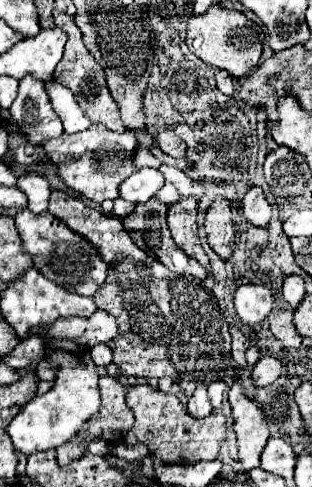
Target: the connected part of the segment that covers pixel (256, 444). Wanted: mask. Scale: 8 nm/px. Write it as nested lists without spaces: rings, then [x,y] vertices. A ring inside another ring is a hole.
[[[240,377],[234,379],[228,399],[232,405],[234,431],[238,437],[242,471],[250,471],[260,465],[260,453],[270,437],[268,417],[264,415],[264,409],[258,405],[258,401],[250,399],[244,393]]]

